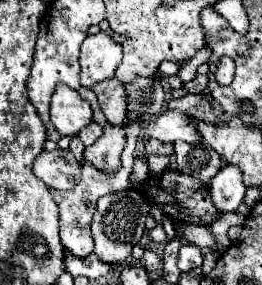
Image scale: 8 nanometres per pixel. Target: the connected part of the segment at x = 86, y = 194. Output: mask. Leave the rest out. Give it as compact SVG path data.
M132 122L126 130L126 152L124 152L124 166L120 168L120 172L116 176L104 176L104 172L96 172L96 168L92 168L88 162L82 166L82 178L76 184L76 188L72 190L52 190L52 196L60 208L60 238L66 250L70 250L74 256L88 256L94 250L92 244L92 236L90 236L90 218L96 206L96 200L104 194L110 192L120 192L128 188L128 176L132 172L132 162L134 162L134 152L136 152L136 142L140 136L140 122Z

